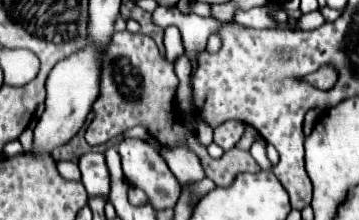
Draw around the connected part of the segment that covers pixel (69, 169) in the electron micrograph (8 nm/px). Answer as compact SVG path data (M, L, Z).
M59 161L57 163L57 169L60 175L67 180L81 180L81 173L77 167L77 163L73 163L72 161Z

